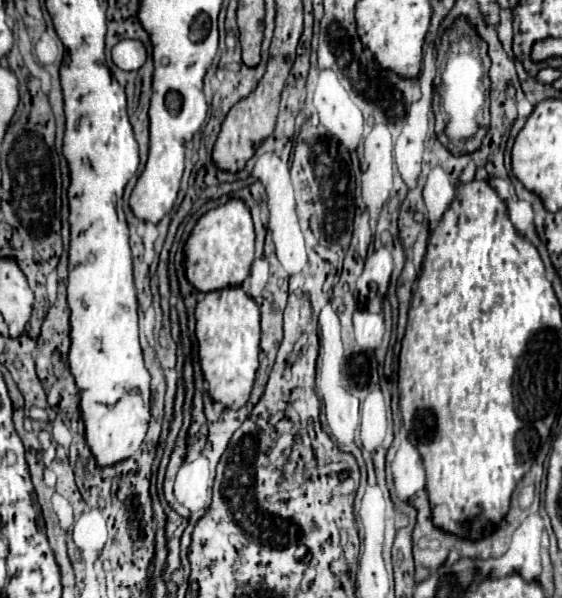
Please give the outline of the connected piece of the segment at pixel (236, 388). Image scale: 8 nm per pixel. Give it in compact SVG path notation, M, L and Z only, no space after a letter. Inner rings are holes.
M242 288L208 292L196 306L196 338L210 398L230 410L242 408L250 398L254 374L258 370L260 310L256 302L248 298Z

